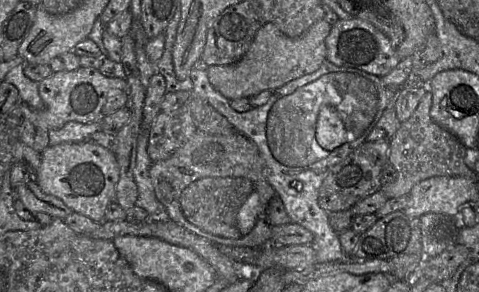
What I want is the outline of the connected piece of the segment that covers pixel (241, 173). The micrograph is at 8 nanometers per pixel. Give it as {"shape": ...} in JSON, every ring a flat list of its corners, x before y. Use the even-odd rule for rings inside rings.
{"shape":[[200,131,194,135,169,158,152,162,149,168,149,176,154,187,157,199,164,208,164,216,183,226,190,232,204,237,216,245,241,246,249,248,261,248,271,243,272,226,268,219,268,206,275,196,275,190,264,177,264,160,257,146,246,136,238,131,223,135,212,135],[205,177,242,177,250,180,260,197,260,211,253,229,239,238,224,238,210,234,190,223,184,216,180,207,182,191,193,181]]}

